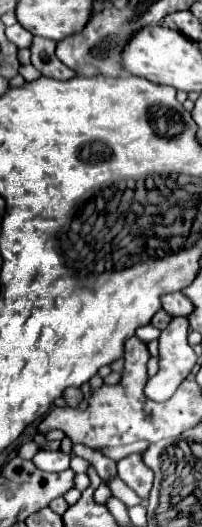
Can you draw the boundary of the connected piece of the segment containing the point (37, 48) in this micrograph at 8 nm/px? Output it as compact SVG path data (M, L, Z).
M33 37L33 43L31 43L29 51L31 51L31 63L41 75L51 77L51 79L71 79L71 77L75 77L75 71L65 67L57 59L51 39Z

